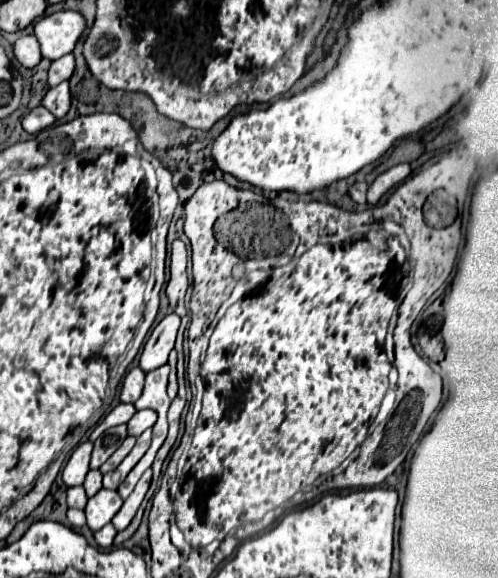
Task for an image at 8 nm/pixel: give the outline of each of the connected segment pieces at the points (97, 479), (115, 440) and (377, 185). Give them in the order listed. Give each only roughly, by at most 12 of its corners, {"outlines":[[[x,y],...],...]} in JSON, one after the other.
{"outlines":[[[88,471],[84,489],[88,497],[102,489],[102,473]],[[126,425],[94,441],[90,469],[98,469],[126,439]],[[394,165],[370,183],[368,203],[410,175],[410,165]]]}

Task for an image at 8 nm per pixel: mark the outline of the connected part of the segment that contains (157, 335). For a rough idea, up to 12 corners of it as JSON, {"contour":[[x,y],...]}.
{"contour":[[166,315],[140,355],[144,373],[162,367],[174,349],[180,317]]}

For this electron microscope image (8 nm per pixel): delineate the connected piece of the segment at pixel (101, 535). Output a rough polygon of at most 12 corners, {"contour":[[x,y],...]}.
{"contour":[[108,523],[94,533],[100,547],[110,547],[116,529]]}

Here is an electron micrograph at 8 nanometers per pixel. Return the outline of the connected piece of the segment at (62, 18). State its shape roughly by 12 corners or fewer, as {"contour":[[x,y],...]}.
{"contour":[[58,11],[34,21],[44,59],[72,53],[84,17]]}

